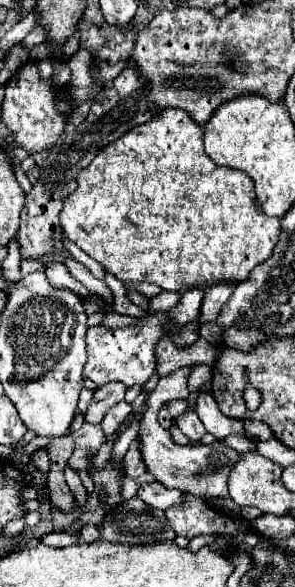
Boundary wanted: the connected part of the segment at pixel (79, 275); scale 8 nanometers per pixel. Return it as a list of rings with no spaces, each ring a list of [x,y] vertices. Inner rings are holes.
[[[68,256],[68,258],[64,260],[64,264],[68,266],[68,272],[70,272],[78,282],[82,282],[90,292],[96,292],[98,296],[102,296],[102,300],[106,300],[106,306],[108,306],[108,308],[112,306],[112,292],[110,292],[110,288],[108,288],[102,280],[96,280],[96,278],[88,272],[88,268],[86,268],[84,264],[76,262],[72,256]]]

